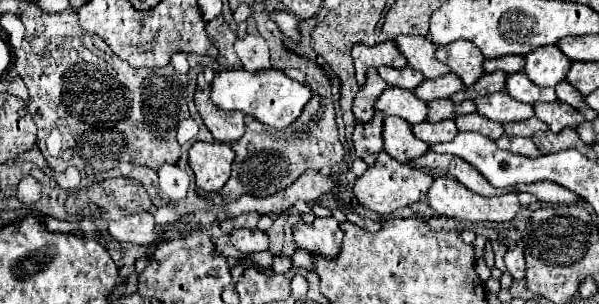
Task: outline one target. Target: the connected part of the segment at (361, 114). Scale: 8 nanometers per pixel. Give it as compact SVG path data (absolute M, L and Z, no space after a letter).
M368 69L366 83L360 87L360 91L356 93L354 103L352 103L352 113L358 121L370 121L370 115L374 113L374 101L378 97L378 93L382 93L382 89L386 89L386 87L388 85L380 79L376 69Z

